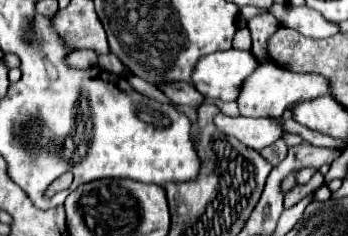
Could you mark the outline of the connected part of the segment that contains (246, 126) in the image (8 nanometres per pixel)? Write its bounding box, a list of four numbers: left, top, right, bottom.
[215,110,292,151]

